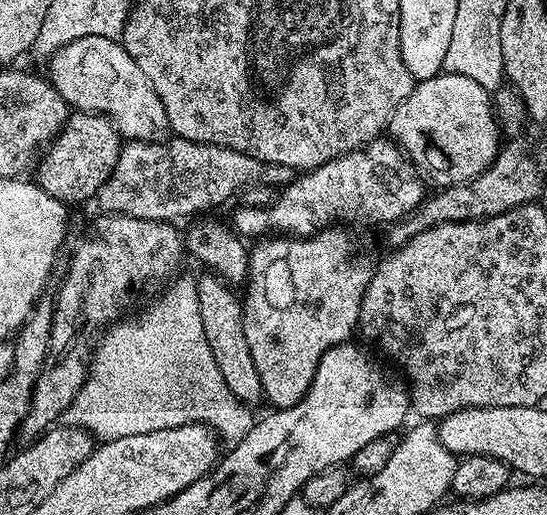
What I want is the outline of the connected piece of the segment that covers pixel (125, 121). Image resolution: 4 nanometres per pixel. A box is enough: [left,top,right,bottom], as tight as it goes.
[48,36,167,140]

